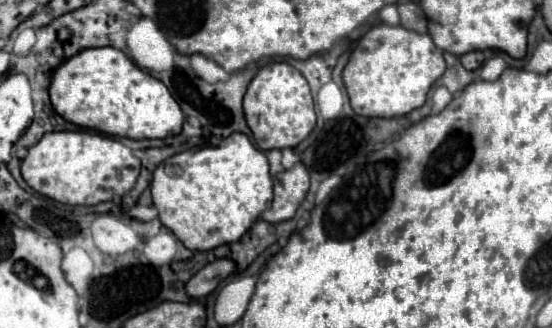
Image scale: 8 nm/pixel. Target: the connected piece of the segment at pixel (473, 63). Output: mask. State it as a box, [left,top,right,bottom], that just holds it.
[461,51,485,71]

